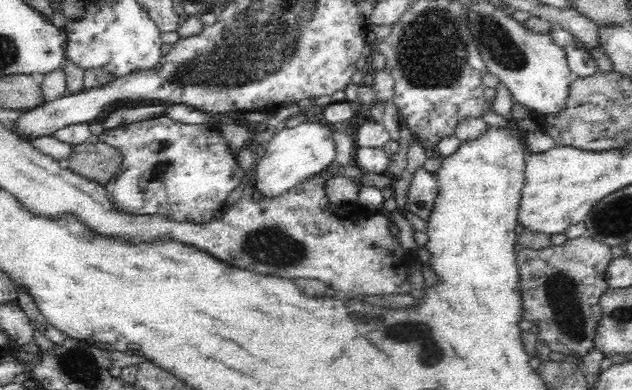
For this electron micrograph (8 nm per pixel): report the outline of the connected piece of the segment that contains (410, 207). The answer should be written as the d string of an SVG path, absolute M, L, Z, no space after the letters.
M423 168L417 170L411 190L409 190L409 202L405 206L405 212L417 214L421 220L429 220L433 208L435 208L435 198L439 194L439 180L425 172Z

